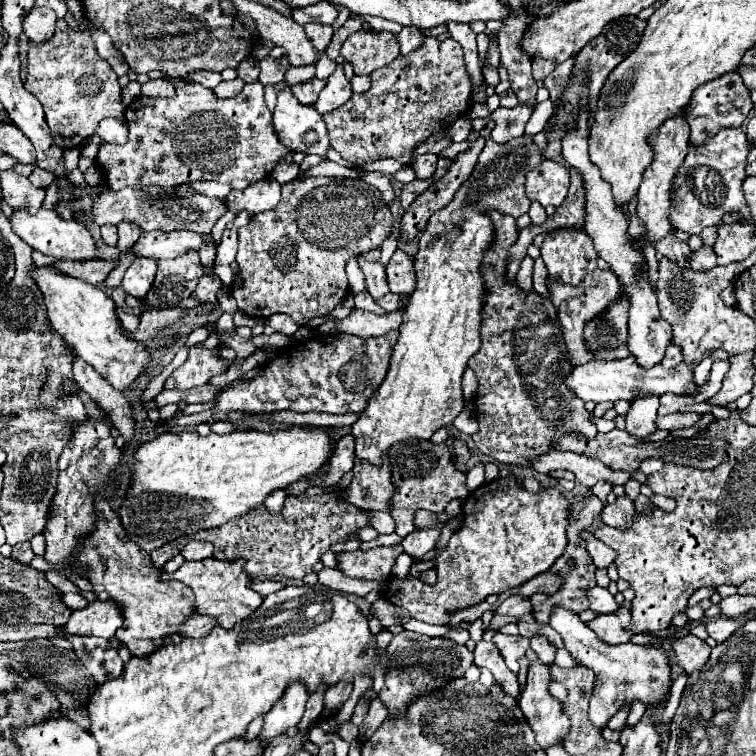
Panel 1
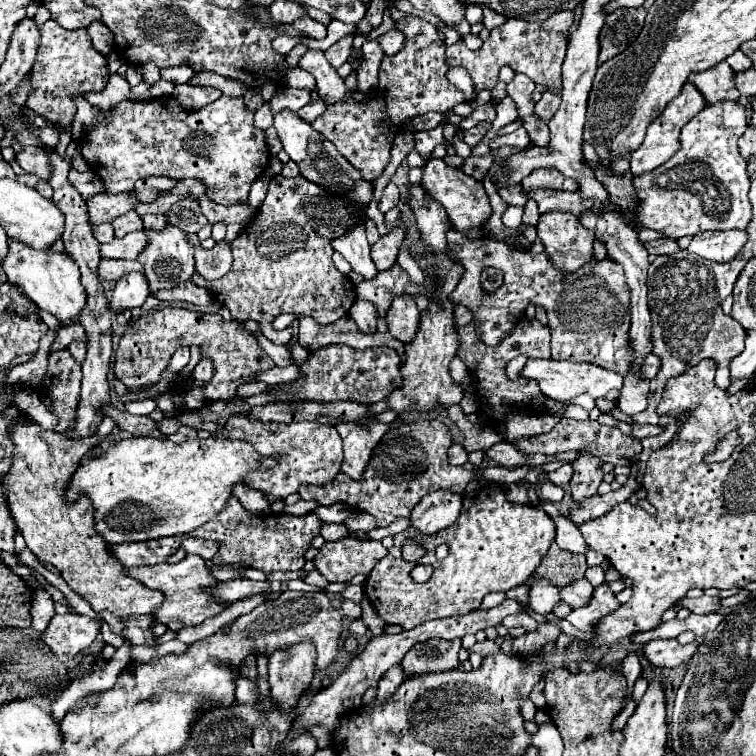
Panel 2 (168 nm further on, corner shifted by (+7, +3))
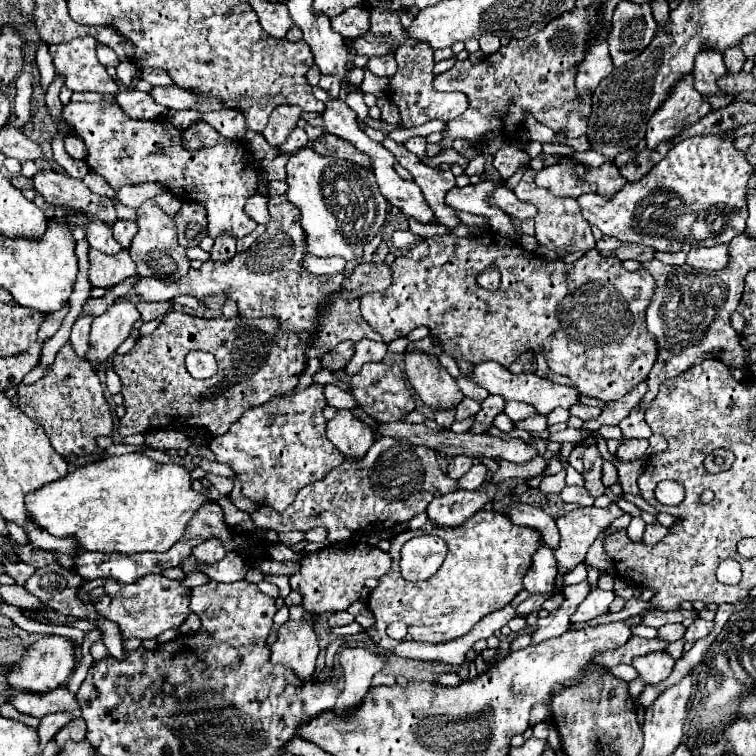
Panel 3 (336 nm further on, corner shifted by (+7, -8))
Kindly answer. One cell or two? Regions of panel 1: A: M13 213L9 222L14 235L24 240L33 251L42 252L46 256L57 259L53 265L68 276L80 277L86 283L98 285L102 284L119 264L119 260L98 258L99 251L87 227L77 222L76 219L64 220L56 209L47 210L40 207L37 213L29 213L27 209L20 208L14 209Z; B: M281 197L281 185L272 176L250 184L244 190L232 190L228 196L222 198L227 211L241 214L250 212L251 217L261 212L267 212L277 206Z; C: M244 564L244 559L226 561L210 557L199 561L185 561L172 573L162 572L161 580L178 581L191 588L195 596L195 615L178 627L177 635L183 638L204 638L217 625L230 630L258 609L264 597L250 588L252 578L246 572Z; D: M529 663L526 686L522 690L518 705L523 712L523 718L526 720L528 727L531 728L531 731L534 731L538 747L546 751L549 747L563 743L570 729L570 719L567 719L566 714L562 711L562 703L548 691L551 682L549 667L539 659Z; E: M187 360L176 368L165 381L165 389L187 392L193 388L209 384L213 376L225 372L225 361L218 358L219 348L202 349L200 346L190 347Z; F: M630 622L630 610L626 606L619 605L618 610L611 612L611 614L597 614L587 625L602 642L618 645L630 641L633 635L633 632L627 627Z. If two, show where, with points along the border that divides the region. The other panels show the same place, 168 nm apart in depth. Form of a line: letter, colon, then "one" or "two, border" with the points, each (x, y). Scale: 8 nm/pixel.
A: two, border (97, 258), (77, 260), (57, 260)
B: one
C: two, border (195, 615), (210, 616), (216, 625)
D: one
E: one
F: one

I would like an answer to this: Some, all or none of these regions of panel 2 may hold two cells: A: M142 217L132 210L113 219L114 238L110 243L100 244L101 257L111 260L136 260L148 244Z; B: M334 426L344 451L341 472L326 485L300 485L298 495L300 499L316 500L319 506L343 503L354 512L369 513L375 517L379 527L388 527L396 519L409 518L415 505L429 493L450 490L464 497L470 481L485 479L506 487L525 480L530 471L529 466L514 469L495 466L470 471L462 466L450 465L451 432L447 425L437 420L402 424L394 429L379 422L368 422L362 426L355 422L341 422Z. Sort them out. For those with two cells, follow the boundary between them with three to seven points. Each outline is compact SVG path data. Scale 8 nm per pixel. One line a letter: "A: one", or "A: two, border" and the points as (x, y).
A: two, border (143, 229), (140, 228), (129, 232), (125, 236), (114, 238)
B: two, border (390, 428), (373, 447), (361, 479), (356, 480), (341, 472)

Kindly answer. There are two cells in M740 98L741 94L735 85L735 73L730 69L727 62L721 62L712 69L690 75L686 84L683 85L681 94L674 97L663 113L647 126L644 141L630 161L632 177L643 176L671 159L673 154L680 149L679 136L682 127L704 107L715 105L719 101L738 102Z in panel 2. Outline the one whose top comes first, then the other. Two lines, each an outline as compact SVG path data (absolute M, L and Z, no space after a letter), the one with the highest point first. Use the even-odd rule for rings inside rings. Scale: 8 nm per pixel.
M721 62L707 71L693 73L688 81L703 95L706 106L719 101L738 102L741 98L735 85L735 73L727 62Z
M687 81L686 84L683 85L681 94L674 97L666 106L663 113L647 126L644 141L641 147L635 151L630 161L632 177L637 178L643 176L656 167L659 167L659 165L666 163L668 159L671 159L673 154L680 149L679 136L682 127L690 121L691 118L695 117L699 111L703 110L704 107L706 107L706 103L705 100L703 100L703 95L699 93L695 85Z

